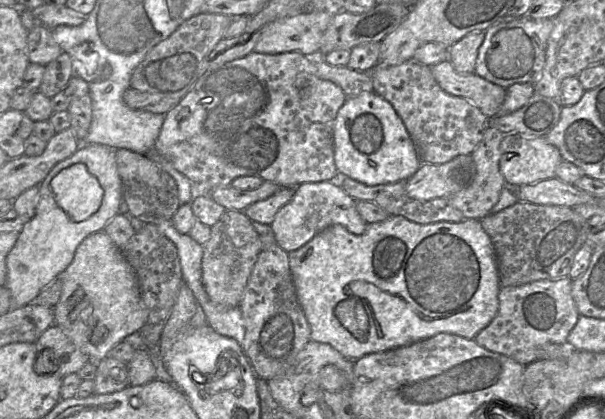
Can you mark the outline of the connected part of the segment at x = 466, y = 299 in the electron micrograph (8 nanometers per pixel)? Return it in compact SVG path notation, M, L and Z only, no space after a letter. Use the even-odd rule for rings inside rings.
M389 215L382 222L367 224L365 232L361 235L354 235L340 225L333 225L318 233L305 245L289 252L288 260L297 299L310 327L310 340L330 345L342 356L351 360L403 347L439 333L474 339L493 320L499 308L498 294L501 287L495 250L489 235L484 231L478 219L418 224L402 216Z

